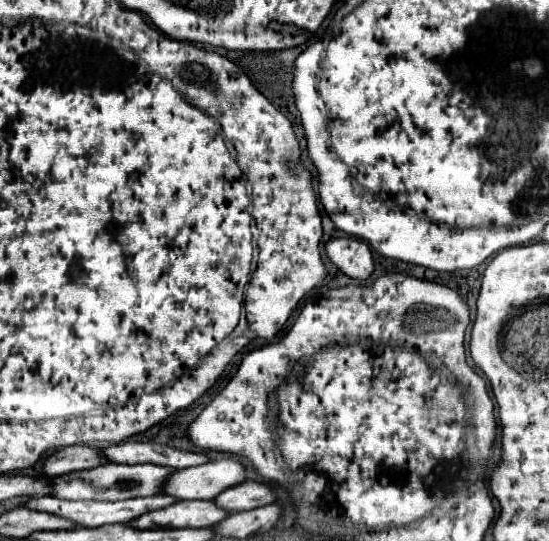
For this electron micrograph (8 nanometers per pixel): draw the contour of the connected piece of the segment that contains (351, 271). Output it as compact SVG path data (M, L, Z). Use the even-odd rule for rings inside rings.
M337 237L325 243L325 253L333 265L357 281L365 281L373 273L371 249L355 237Z

